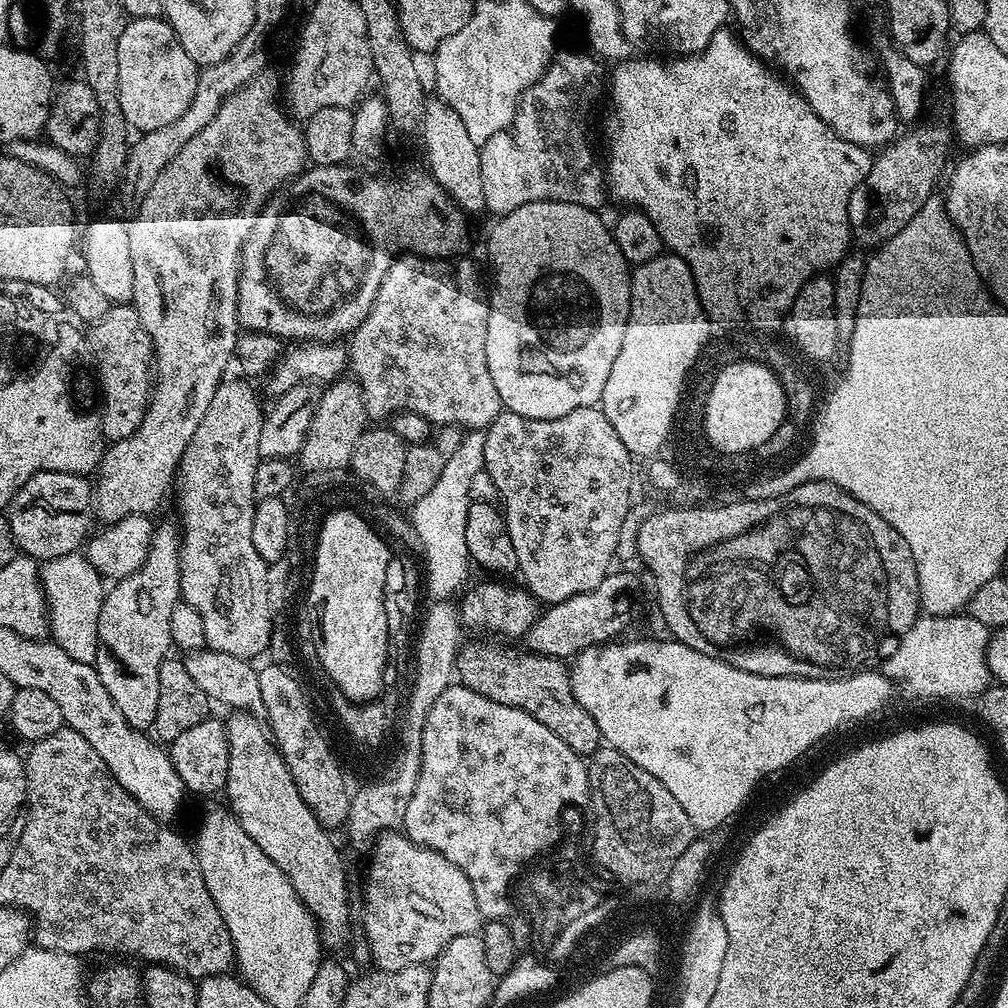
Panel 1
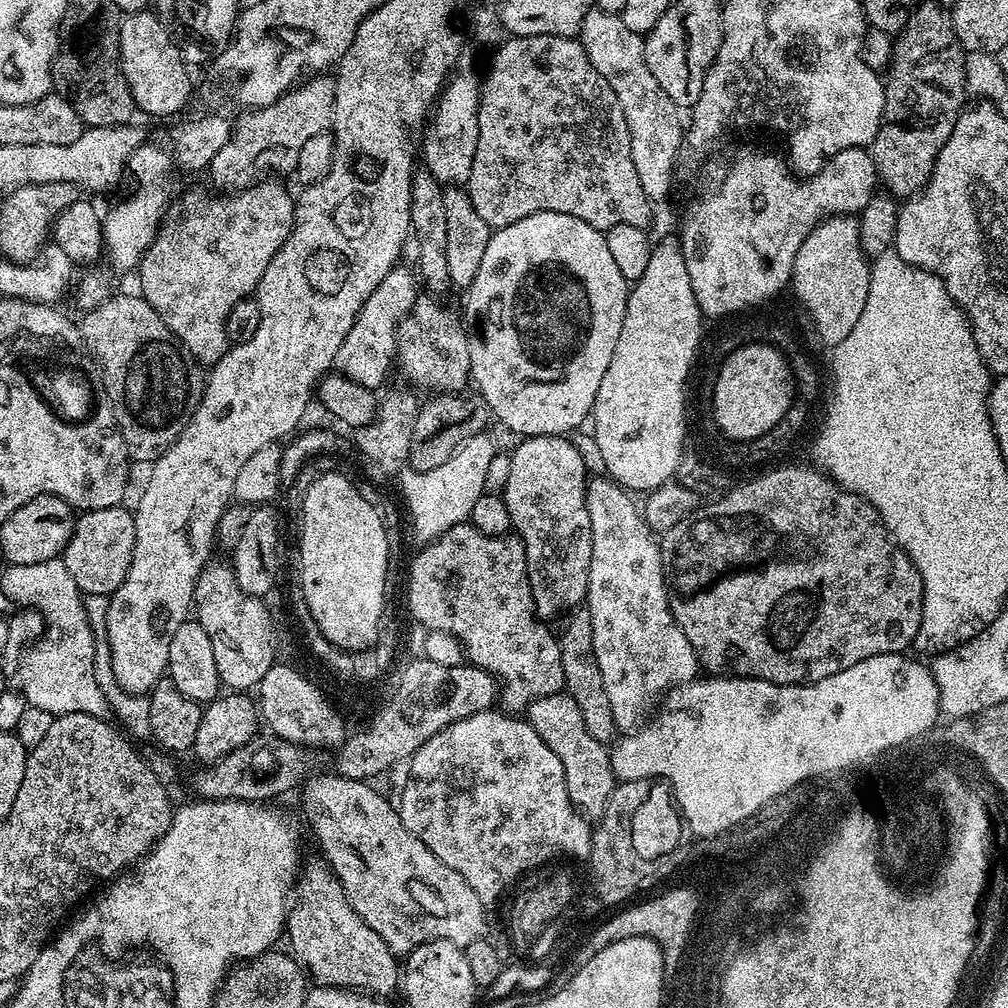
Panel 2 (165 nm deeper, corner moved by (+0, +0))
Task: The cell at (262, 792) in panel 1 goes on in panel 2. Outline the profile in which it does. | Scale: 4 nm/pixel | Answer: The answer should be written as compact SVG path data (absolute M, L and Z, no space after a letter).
M323 859L305 863L294 885L294 903L289 907L286 921L286 941L290 955L304 970L313 985L356 989L376 998L388 998L401 987L402 968L388 943L350 906L350 898Z

